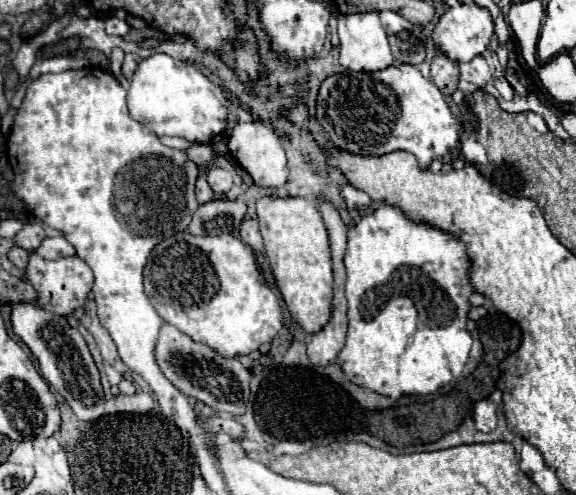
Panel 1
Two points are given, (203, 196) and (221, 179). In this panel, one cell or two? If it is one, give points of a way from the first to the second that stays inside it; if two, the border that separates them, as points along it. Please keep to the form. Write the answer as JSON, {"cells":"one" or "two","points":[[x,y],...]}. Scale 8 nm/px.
{"cells":"two","points":[[207,175],[208,184],[212,187],[212,190],[215,192],[215,195],[217,197]]}

